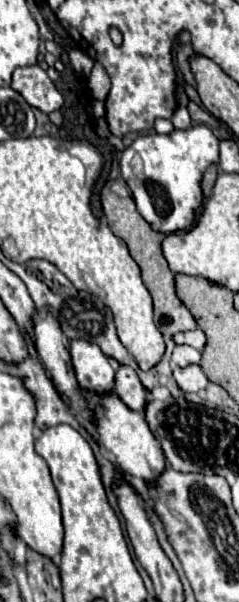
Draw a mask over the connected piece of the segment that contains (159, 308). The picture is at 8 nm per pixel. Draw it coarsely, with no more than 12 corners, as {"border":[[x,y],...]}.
{"border":[[102,188],[112,232],[128,244],[154,298],[162,334],[196,330],[162,254],[164,234],[138,214],[132,196]]}

